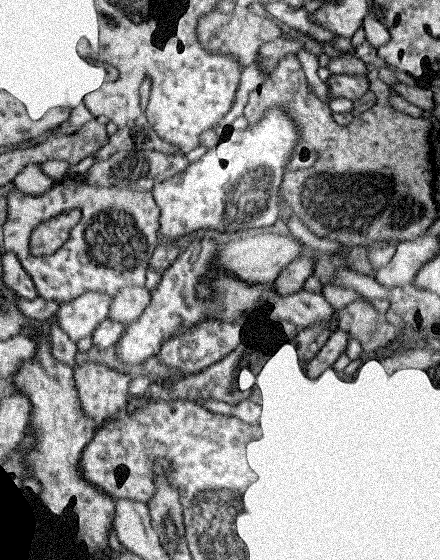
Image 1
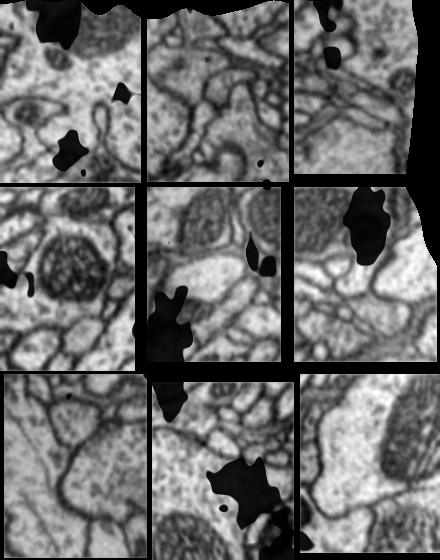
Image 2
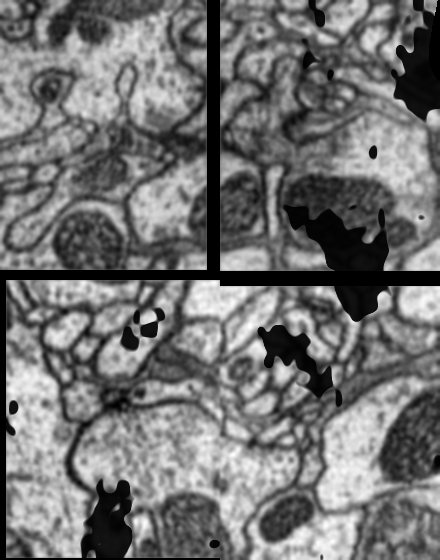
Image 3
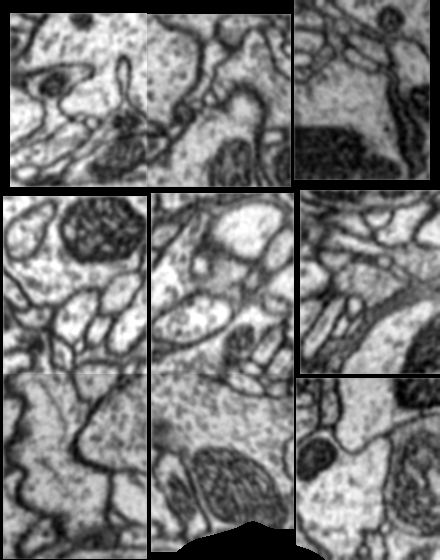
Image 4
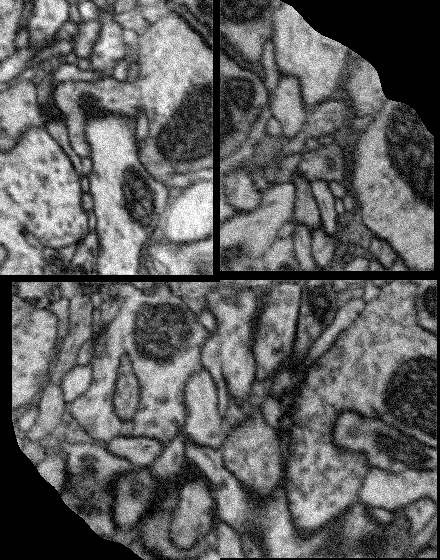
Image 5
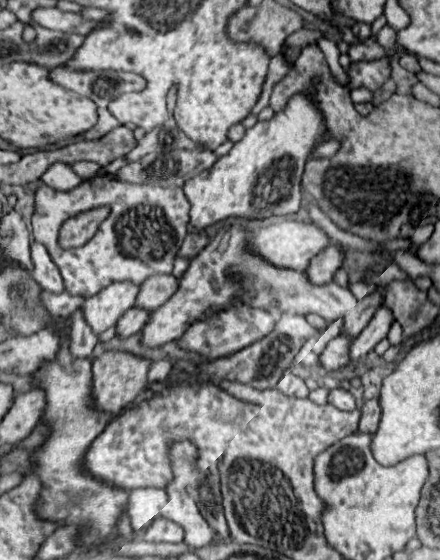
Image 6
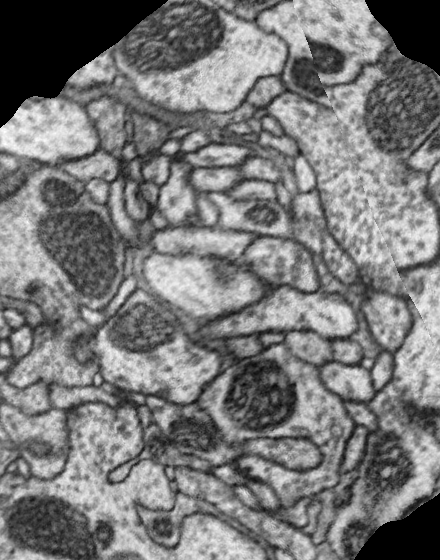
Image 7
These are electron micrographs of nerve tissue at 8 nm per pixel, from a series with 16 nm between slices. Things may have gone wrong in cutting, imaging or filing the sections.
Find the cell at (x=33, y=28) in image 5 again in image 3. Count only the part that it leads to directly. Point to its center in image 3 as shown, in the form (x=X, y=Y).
(x=340, y=18)

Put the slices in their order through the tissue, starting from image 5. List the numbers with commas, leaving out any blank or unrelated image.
5, 6, 1, 4, 2, 7, 3

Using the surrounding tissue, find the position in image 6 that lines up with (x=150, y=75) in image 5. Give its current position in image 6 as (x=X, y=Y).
(x=374, y=125)

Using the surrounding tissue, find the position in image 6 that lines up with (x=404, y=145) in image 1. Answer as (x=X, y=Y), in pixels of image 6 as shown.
(x=423, y=136)

